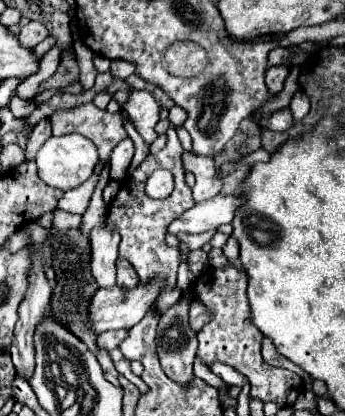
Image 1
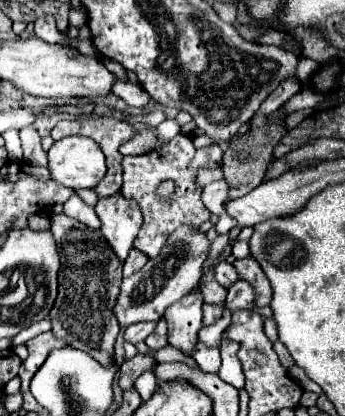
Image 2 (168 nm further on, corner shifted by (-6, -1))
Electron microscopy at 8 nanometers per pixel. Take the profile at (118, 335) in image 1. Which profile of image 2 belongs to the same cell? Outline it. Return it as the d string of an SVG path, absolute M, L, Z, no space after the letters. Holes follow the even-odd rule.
M137 322L137 324L131 324L125 328L125 342L131 342L131 344L137 344L137 342L143 342L155 328L155 322Z

